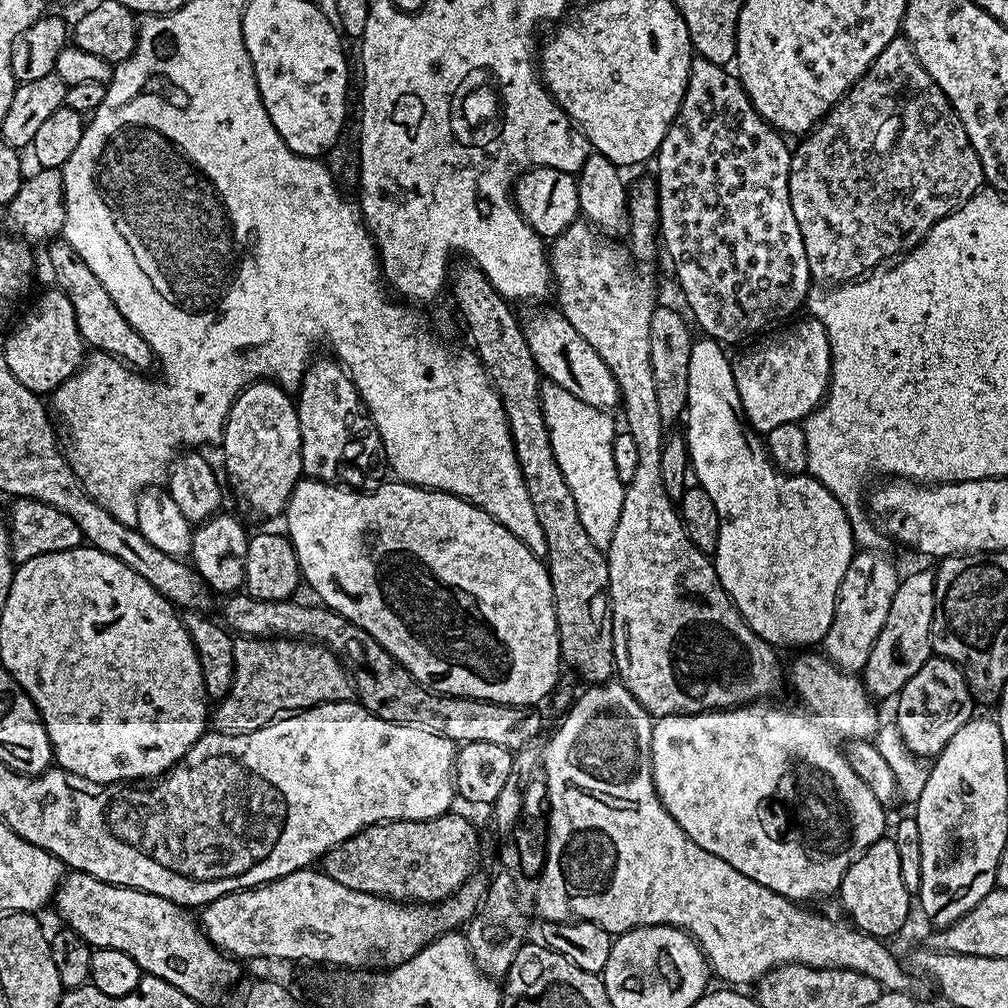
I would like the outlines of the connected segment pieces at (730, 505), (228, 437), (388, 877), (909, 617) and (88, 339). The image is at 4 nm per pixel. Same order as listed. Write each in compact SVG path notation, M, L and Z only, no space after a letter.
M700 338L693 343L690 354L688 406L686 409L686 421L688 420L686 439L690 472L698 487L706 490L706 494L710 494L710 499L714 501L714 507L718 510L720 529L718 530L718 546L714 553L716 573L722 586L727 590L728 597L736 603L740 617L751 626L754 634L758 634L765 642L773 646L785 644L788 648L796 648L795 650L803 649L805 646L816 646L823 641L824 636L830 630L836 609L838 590L842 586L842 578L858 548L856 541L852 539L852 523L842 506L842 502L838 502L838 498L834 498L834 494L830 494L830 490L826 490L826 486L822 486L822 482L818 482L810 474L785 474L772 463L765 441L756 432L750 430L745 416L741 412L738 390L735 388L734 374L732 373L733 361L730 358L728 360L727 354L723 351L727 352L720 341L711 338Z
M275 382L249 384L236 395L228 421L224 423L224 468L236 492L260 516L276 516L285 511L294 486L302 479L302 434L296 413L296 400Z
M449 810L443 816L435 816L429 820L383 820L381 824L372 824L368 828L364 828L358 834L354 834L350 838L346 838L346 842L342 842L322 857L322 871L334 878L334 882L342 882L342 886L346 886L350 890L358 890L362 894L374 894L375 896L384 896L387 900L398 900L401 902L415 902L417 904L433 905L447 897L449 894L456 892L463 886L465 880L469 879L472 863L476 860L476 830L471 822L464 816L459 816L456 810Z
M935 571L912 572L905 575L894 590L894 602L890 602L890 611L886 613L886 622L882 622L882 630L870 650L870 658L866 658L866 666L862 673L862 683L868 689L869 696L895 697L922 670L922 666L933 655L932 650L932 623L934 622L934 590L936 589Z
M63 238L53 239L48 245L48 262L52 268L55 287L62 291L72 308L76 318L77 328L83 343L95 351L105 352L116 359L124 361L129 367L137 371L149 371L155 365L156 359L149 343L129 323L125 316L114 306L110 294L98 280L98 276L87 266L86 262L77 254Z

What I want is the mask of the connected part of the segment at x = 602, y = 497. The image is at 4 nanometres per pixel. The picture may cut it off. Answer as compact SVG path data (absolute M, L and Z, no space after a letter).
M576 420L572 428L552 426L548 430L554 458L566 478L566 486L570 486L570 494L574 494L574 502L578 502L578 518L582 518L590 542L605 550L610 546L610 538L614 538L626 487L618 478L618 470L614 470L612 443L617 431L618 424L612 420Z

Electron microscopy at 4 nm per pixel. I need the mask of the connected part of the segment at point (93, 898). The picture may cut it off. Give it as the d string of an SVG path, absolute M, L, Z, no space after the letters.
M72 870L65 875L56 889L54 908L55 904L57 914L64 919L63 923L77 932L93 949L122 950L122 954L134 958L141 973L162 978L170 982L170 986L178 986L182 994L194 998L201 1006L214 1003L220 995L221 999L226 990L231 989L241 979L241 965L227 952L220 951L208 941L208 935L200 927L197 917L181 905L166 898L158 898L158 894L107 884L90 874Z

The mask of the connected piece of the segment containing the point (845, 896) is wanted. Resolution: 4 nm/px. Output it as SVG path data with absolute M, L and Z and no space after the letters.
M881 838L878 842L874 842L874 846L870 846L855 860L850 866L850 870L846 870L846 874L842 878L838 889L839 896L841 902L844 903L845 910L848 911L849 917L847 916L847 919L867 936L889 938L888 936L903 930L904 923L908 920L910 894L902 882L902 862L898 858L898 846L895 839Z

